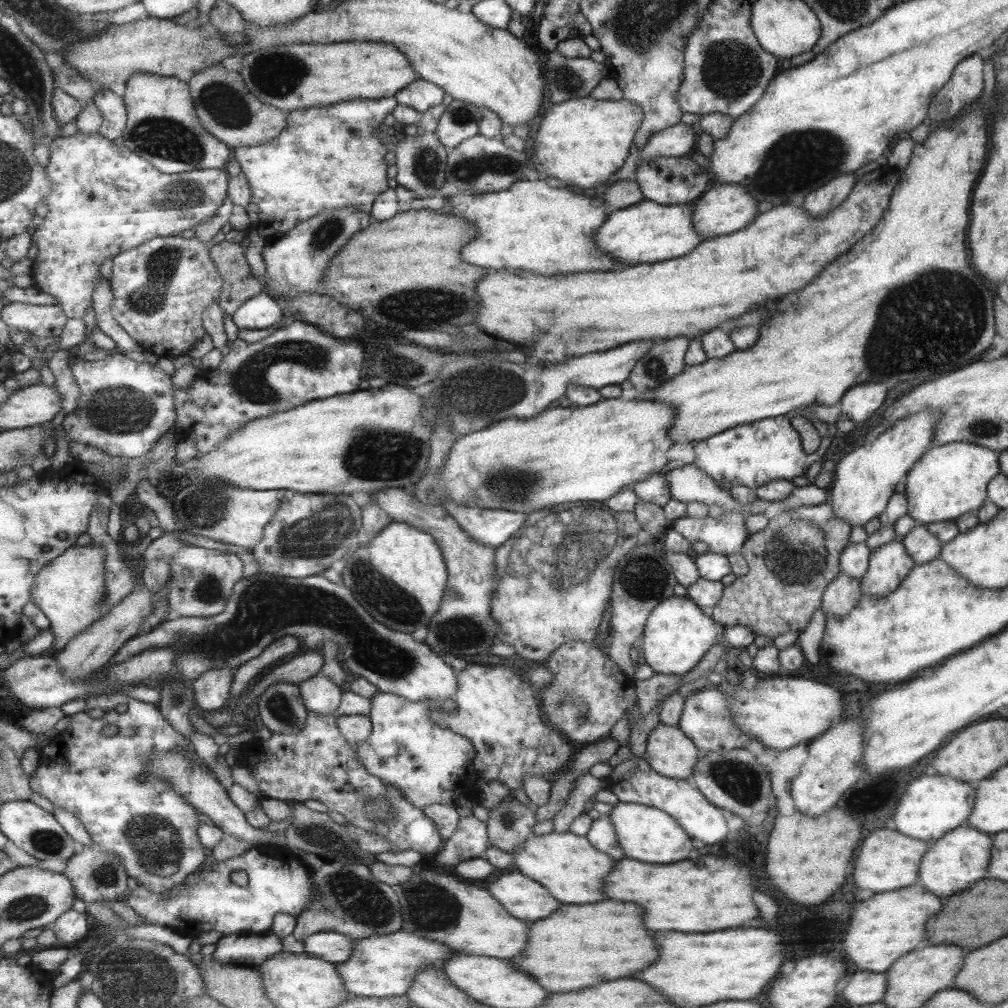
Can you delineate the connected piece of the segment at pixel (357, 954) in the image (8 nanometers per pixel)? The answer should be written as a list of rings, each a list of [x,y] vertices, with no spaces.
[[[402,929],[400,932],[396,931],[387,935],[374,935],[365,939],[356,939],[356,951],[352,955],[352,959],[348,963],[338,964],[340,973],[344,978],[348,991],[353,996],[368,997],[368,998],[388,998],[408,995],[415,984],[416,976],[422,969],[428,966],[435,968],[445,968],[445,965],[454,957],[456,951],[452,946],[444,944],[426,936],[418,936],[416,932],[408,932]]]

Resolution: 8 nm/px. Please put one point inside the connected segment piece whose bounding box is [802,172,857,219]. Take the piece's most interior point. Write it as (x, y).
(822, 200)

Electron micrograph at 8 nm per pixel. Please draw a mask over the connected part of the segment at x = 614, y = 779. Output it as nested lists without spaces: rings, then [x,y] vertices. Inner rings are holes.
[[[632,755],[632,757],[612,767],[612,774],[605,778],[607,790],[611,790],[618,796],[620,802],[631,802],[645,805],[652,805],[669,814],[692,836],[696,842],[716,844],[726,840],[728,824],[722,809],[712,804],[696,788],[690,779],[671,779],[655,772],[645,757]]]

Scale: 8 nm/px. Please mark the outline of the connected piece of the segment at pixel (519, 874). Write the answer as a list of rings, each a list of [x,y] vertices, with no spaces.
[[[506,871],[489,889],[514,916],[522,920],[544,920],[552,916],[562,902],[547,886],[522,871]]]

